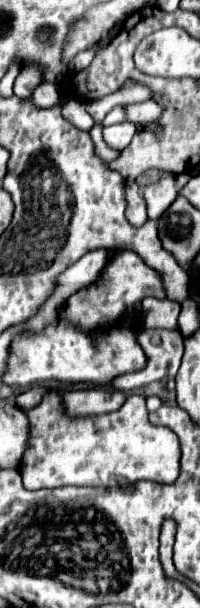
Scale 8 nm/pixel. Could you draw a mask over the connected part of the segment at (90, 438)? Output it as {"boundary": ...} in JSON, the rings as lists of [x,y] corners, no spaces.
{"boundary":[[[47,391],[43,401],[27,411],[31,421],[31,443],[21,461],[19,473],[23,477],[23,485],[29,491],[37,489],[57,489],[57,487],[127,487],[141,479],[151,479],[157,483],[173,483],[179,477],[181,469],[181,449],[177,443],[177,435],[169,427],[151,425],[149,411],[145,407],[143,395],[131,395],[123,403],[121,409],[95,415],[95,417],[69,417],[63,407],[61,391]]]}

